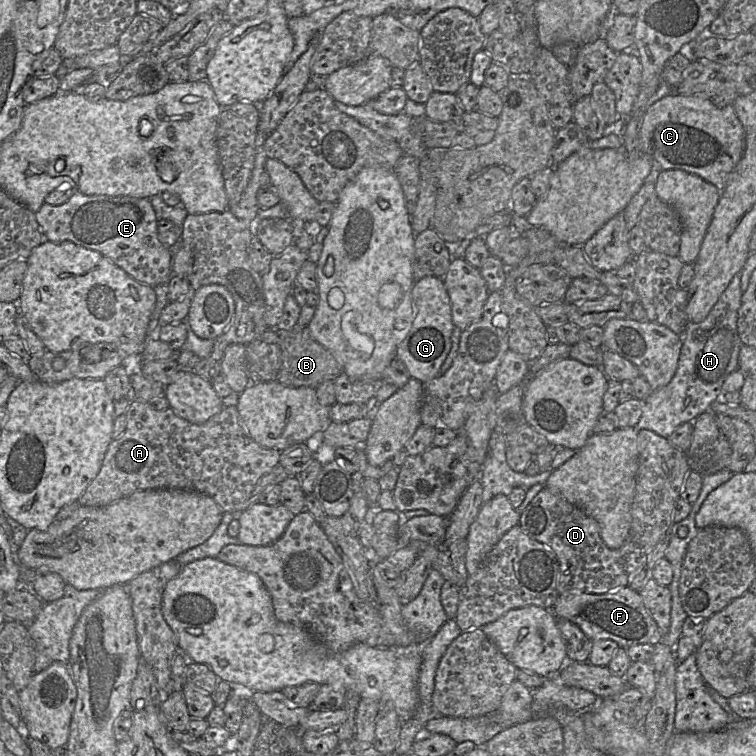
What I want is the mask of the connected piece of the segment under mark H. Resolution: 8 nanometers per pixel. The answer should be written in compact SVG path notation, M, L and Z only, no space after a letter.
M739 272L734 275L728 287L702 322L688 322L682 335L683 343L675 375L666 386L653 391L645 400L640 400L642 415L635 426L638 430L651 430L667 439L683 423L693 422L700 414L710 411L711 404L717 401L725 379L731 372L738 369L739 352L743 345L737 330L738 310L742 303L743 294L740 284L741 274Z

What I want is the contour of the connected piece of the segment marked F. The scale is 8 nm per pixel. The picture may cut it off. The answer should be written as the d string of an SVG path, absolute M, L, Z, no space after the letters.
M629 586L605 594L564 592L559 594L551 610L556 618L564 618L576 624L592 641L611 640L625 649L645 643L654 646L661 641L659 628L640 594Z

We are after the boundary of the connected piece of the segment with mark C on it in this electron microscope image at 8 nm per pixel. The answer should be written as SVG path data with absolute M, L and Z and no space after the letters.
M671 92L648 106L639 129L639 146L662 170L682 169L722 191L745 148L745 130L734 107L716 107L710 98Z

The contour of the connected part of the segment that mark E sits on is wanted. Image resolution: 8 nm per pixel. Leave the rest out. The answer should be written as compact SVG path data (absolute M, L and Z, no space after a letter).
M75 190L71 198L61 205L54 206L44 202L40 209L35 212L35 215L44 240L54 243L70 241L84 248L97 251L140 283L156 287L161 284L168 284L173 275L173 252L158 239L158 219L149 198L85 195Z

